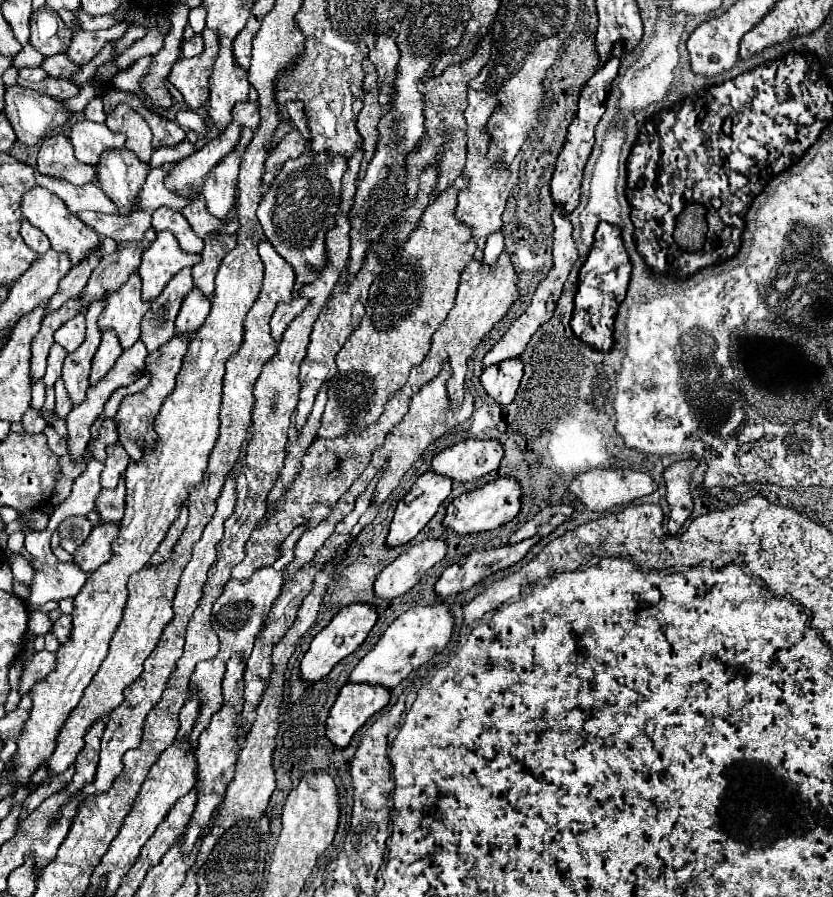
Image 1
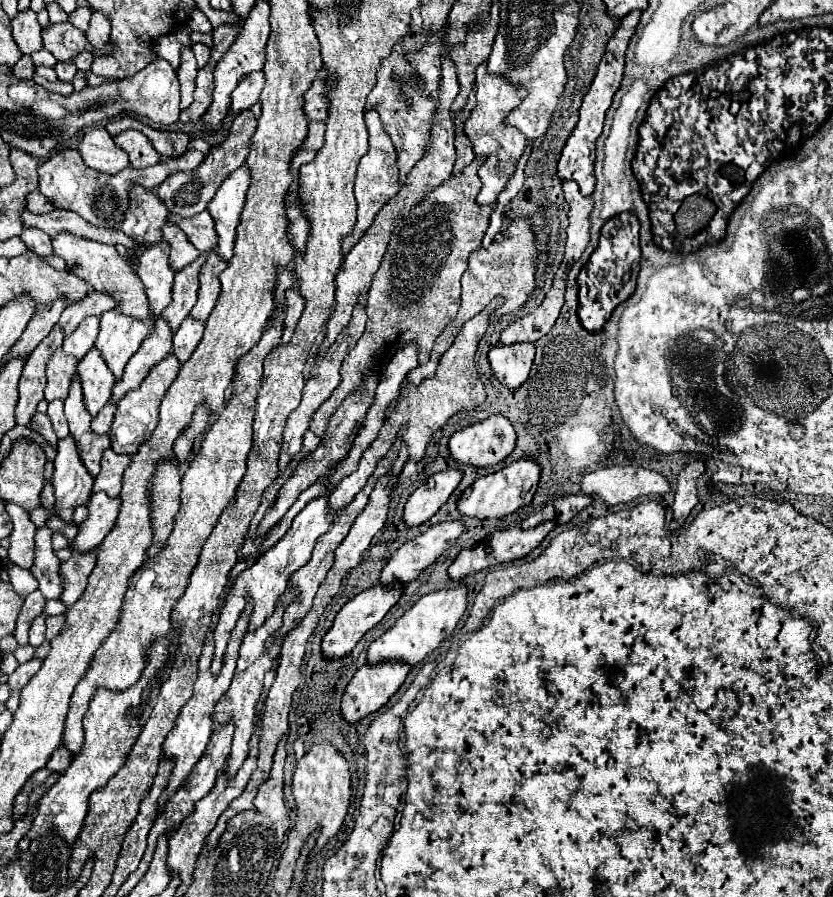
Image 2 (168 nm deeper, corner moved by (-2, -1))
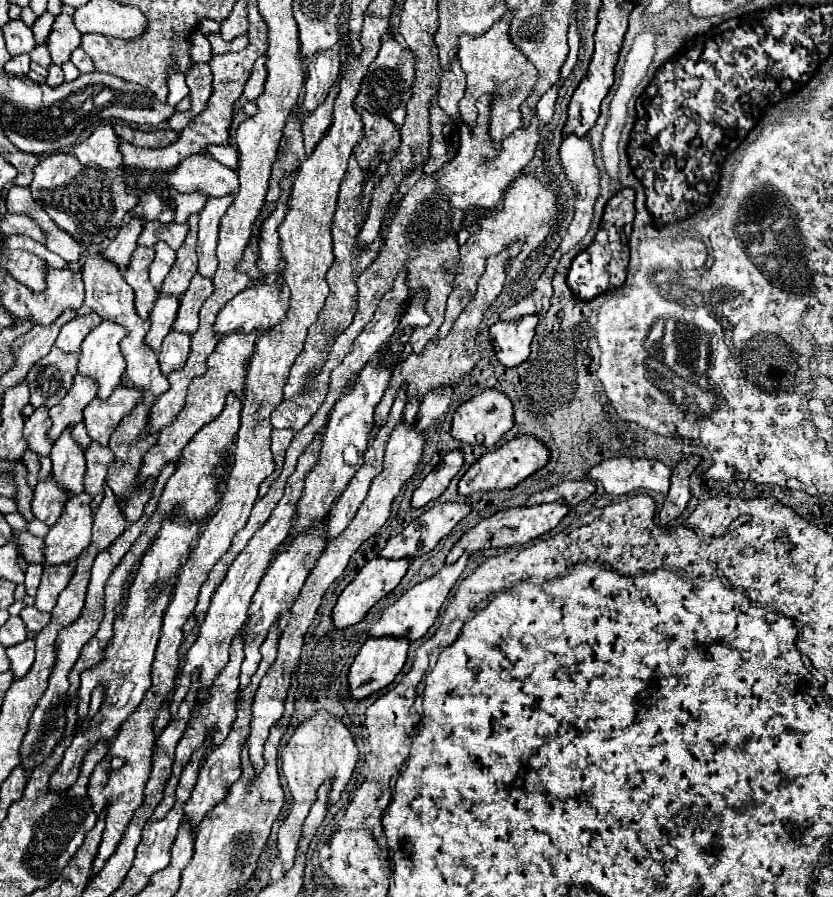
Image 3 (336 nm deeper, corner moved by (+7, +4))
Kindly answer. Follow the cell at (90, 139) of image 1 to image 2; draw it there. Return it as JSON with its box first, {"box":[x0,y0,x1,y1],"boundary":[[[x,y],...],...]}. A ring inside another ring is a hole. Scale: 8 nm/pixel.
{"box":[79,128,129,174],"boundary":[[[95,128],[87,132],[79,144],[83,162],[99,172],[117,174],[129,166],[127,154],[113,142],[111,134],[105,128]]]}

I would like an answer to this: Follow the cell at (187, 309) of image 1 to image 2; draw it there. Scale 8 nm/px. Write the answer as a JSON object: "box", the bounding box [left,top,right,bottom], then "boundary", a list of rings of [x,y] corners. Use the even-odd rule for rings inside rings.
{"box":[173,318,205,364],"boundary":[[[187,318],[181,328],[175,332],[173,336],[173,356],[177,356],[179,364],[185,364],[193,350],[197,348],[201,336],[203,336],[203,330],[205,330],[205,324],[199,322],[199,320],[193,320],[193,318]]]}

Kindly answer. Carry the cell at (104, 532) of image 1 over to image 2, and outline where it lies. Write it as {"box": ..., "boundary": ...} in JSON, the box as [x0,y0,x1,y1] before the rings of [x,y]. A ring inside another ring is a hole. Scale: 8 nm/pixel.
{"box":[59,552,97,606],"boundary":[[[87,552],[87,554],[73,554],[67,562],[61,562],[61,574],[63,574],[63,598],[59,598],[63,604],[71,606],[73,602],[77,602],[77,598],[83,594],[85,586],[87,586],[87,578],[93,570],[97,562],[95,552]]]}

